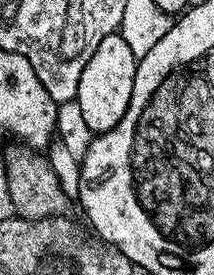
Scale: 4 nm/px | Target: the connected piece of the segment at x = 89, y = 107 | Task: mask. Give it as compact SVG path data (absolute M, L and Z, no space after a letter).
M119 32L105 36L105 40L97 44L97 52L89 56L89 64L85 64L85 72L81 72L75 101L81 104L85 124L91 129L92 135L109 132L119 123L121 116L125 116L125 108L129 108L129 100L133 96L136 65L133 48L125 44Z

